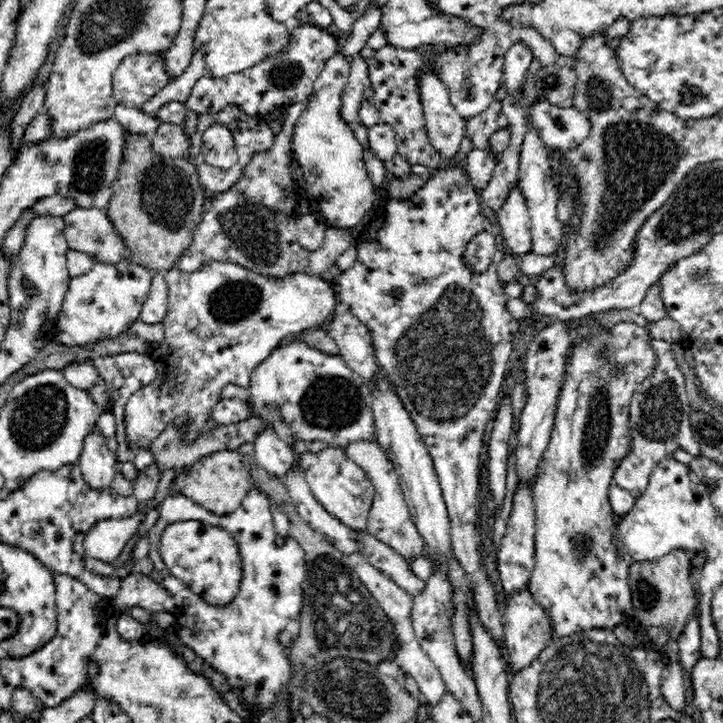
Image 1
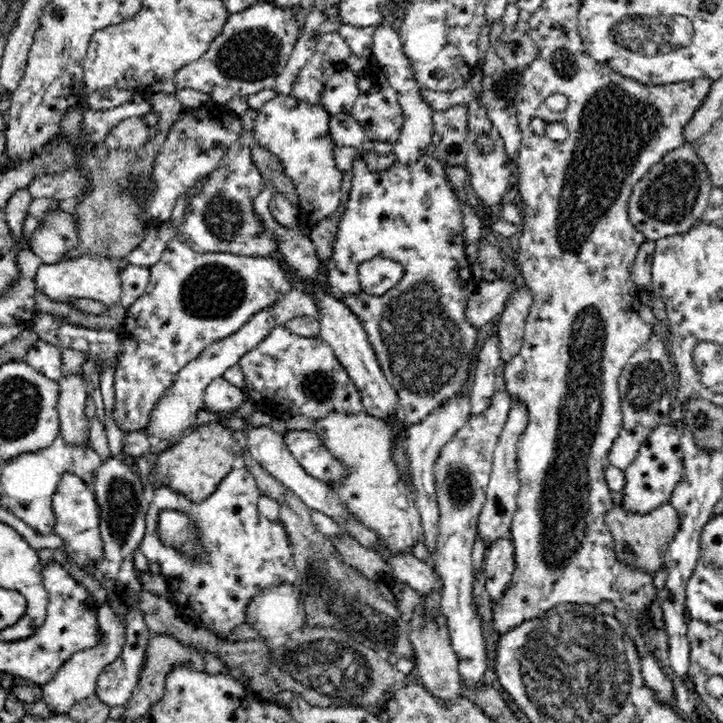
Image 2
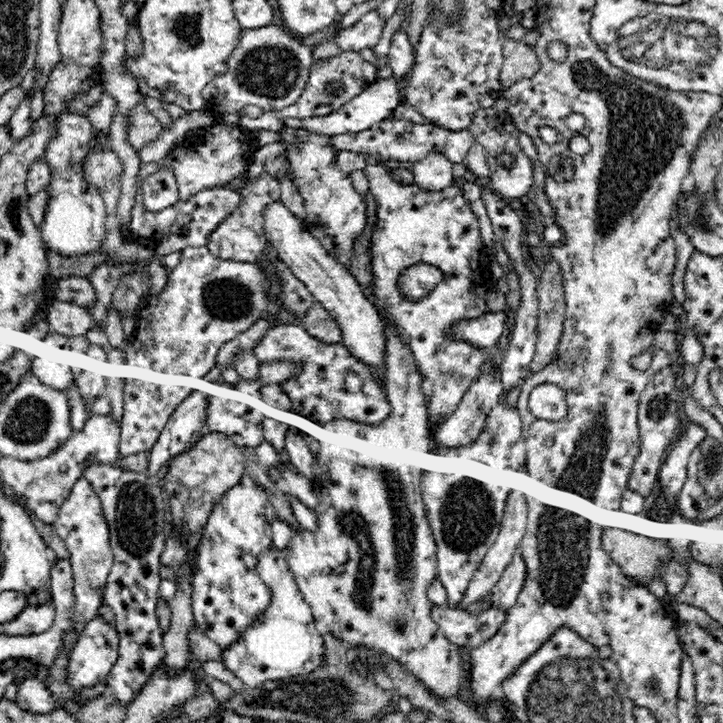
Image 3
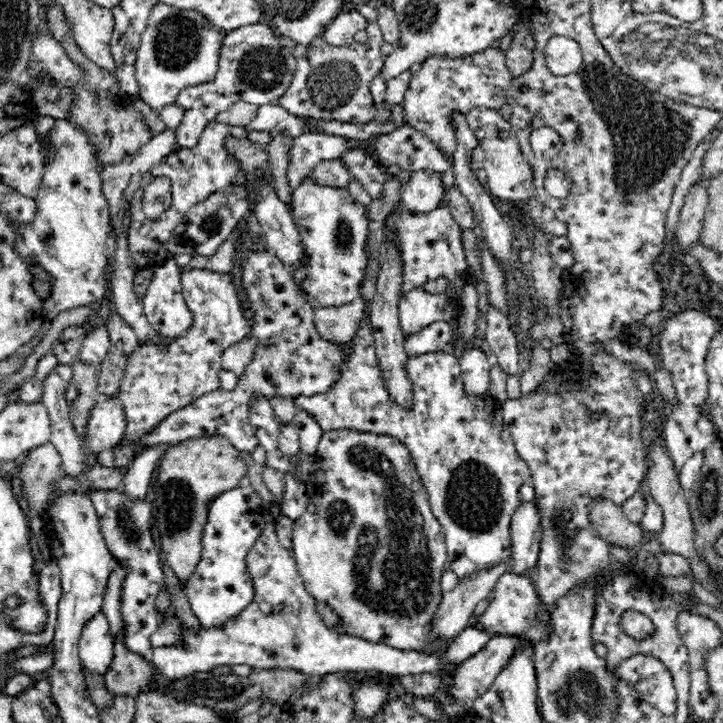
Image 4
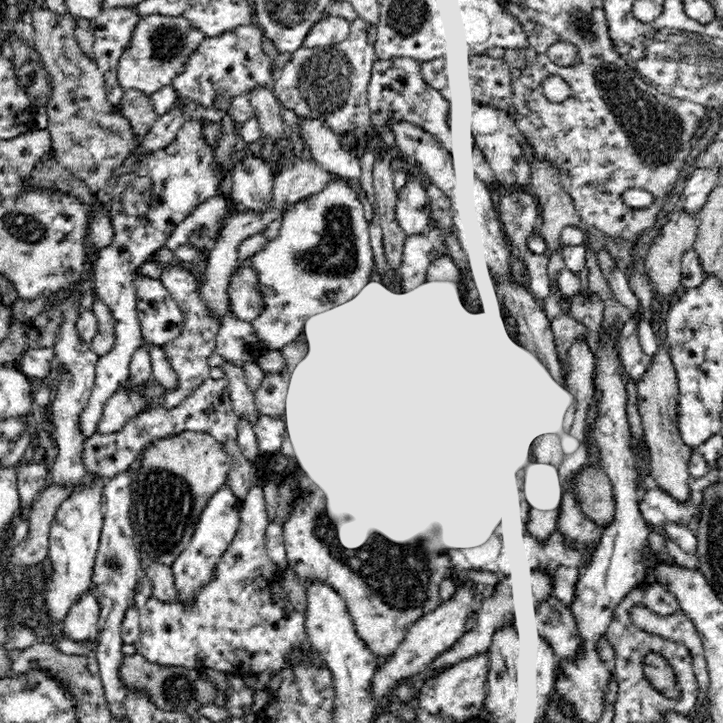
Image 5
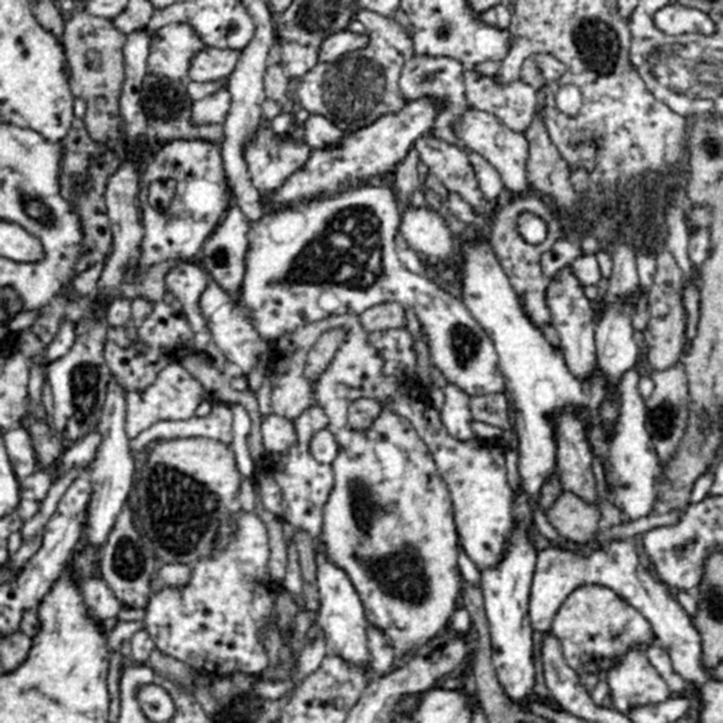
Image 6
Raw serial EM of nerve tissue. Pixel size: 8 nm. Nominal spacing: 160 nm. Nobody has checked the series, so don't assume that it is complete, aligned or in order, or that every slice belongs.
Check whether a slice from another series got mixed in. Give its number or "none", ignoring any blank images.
none

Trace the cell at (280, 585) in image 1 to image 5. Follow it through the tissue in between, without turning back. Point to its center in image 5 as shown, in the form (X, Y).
(215, 531)

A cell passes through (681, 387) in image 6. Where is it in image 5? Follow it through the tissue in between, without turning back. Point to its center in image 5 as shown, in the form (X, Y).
(658, 399)

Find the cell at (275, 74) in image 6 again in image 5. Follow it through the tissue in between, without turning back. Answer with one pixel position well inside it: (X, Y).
(270, 112)

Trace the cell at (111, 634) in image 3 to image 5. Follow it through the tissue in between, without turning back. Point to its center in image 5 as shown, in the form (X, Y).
(83, 623)

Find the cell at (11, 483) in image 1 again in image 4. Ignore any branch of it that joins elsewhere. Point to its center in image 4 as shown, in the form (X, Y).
(21, 426)

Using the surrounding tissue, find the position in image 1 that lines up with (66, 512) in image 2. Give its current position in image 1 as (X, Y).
(77, 527)

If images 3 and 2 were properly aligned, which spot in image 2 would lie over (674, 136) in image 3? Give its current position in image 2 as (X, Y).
(653, 122)

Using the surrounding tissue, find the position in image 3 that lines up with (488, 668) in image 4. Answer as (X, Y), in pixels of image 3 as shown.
(477, 678)

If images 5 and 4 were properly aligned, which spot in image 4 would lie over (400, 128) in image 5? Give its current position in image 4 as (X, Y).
(408, 127)

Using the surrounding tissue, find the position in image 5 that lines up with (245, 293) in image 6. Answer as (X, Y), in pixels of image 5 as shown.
(218, 288)

